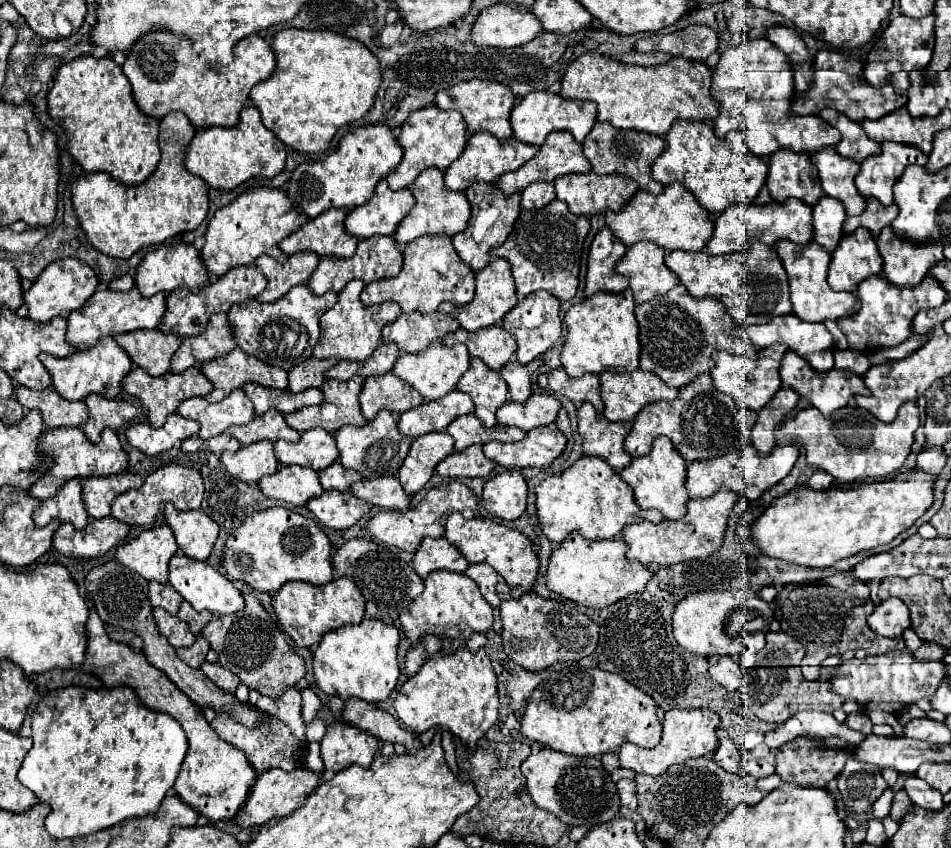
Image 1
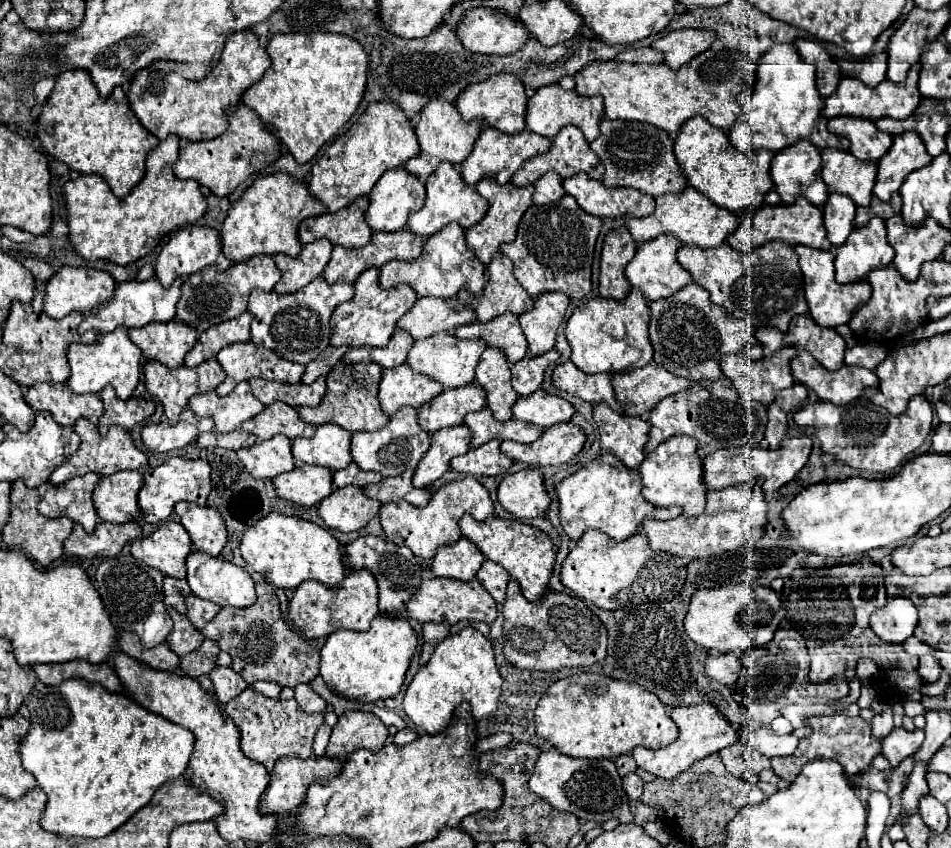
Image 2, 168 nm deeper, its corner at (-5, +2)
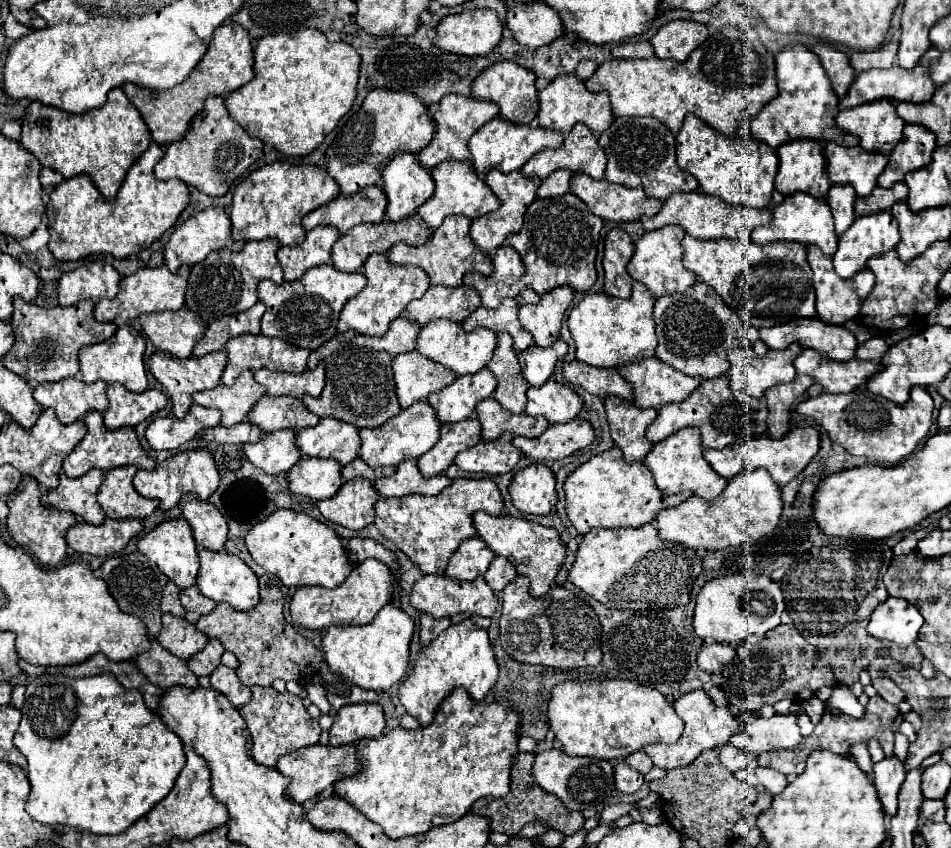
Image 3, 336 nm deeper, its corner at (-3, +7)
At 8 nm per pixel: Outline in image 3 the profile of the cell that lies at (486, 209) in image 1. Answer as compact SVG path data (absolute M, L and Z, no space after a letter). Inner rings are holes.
M492 169L486 175L486 185L496 193L496 197L502 201L502 205L500 205L500 209L474 219L472 221L472 227L470 227L470 235L472 235L472 239L476 241L476 245L482 251L494 253L504 243L504 239L510 233L520 233L522 221L524 221L524 213L530 207L530 203L536 199L536 189L540 185L540 177L524 177L522 171L500 173L498 169Z

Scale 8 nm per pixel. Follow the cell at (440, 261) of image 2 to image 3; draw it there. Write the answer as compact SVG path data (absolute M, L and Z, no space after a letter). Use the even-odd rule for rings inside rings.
M452 215L446 217L444 223L434 231L432 239L420 247L412 247L408 243L396 243L388 251L388 259L398 265L418 265L422 267L432 283L448 285L448 287L458 287L462 285L462 277L466 271L478 271L482 275L492 273L492 257L478 249L478 245L470 237L470 219L462 215Z

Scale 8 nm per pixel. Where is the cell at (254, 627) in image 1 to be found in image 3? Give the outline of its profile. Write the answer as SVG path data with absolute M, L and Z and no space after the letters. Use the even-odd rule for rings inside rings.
M270 577L260 579L260 603L250 611L236 611L228 603L218 603L212 613L198 619L196 629L208 639L218 639L226 651L234 653L240 661L236 675L248 687L270 687L274 679L304 681L320 671L322 651L312 645L284 619L284 595Z

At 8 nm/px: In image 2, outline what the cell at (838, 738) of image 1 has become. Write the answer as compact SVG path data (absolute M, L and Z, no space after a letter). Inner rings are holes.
M894 728L886 738L880 740L882 754L892 762L892 768L896 768L902 758L914 756L916 750L922 746L922 742L924 742L924 730L920 728L912 732L904 728Z

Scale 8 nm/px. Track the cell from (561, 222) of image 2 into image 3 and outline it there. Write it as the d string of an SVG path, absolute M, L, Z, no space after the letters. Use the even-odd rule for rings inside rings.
M566 193L552 199L536 199L526 215L518 235L510 235L508 243L522 255L526 275L522 281L538 295L544 295L560 285L570 285L576 291L588 291L596 283L596 251L604 221L588 211L584 201Z

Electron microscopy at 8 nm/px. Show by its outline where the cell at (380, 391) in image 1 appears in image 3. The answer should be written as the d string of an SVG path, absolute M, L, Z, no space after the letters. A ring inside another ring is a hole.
M410 351L394 357L394 381L400 405L406 409L414 401L426 401L428 395L448 387L458 375L446 365L428 361L428 357Z

